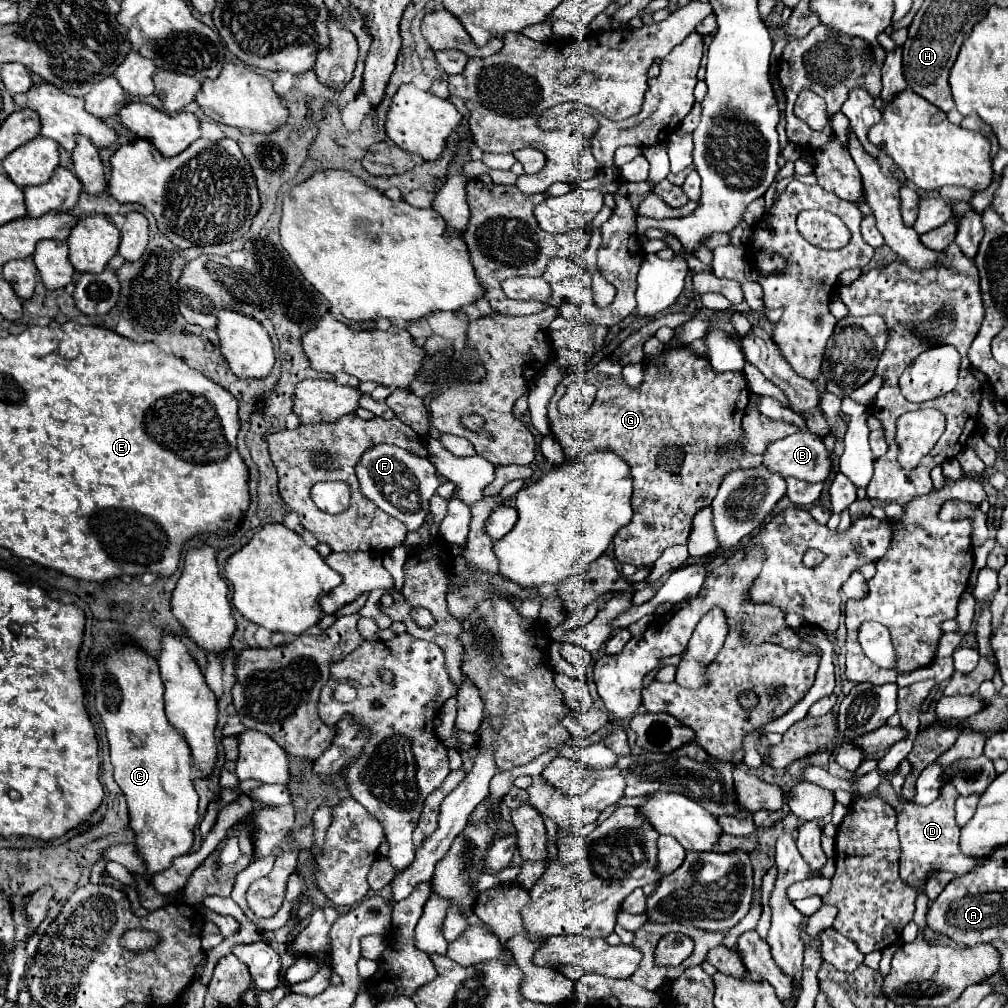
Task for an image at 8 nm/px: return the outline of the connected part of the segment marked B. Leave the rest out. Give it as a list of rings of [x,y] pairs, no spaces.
[[[791,434],[783,440],[767,444],[763,464],[779,476],[793,476],[805,482],[823,482],[831,472],[833,454],[813,434]]]

